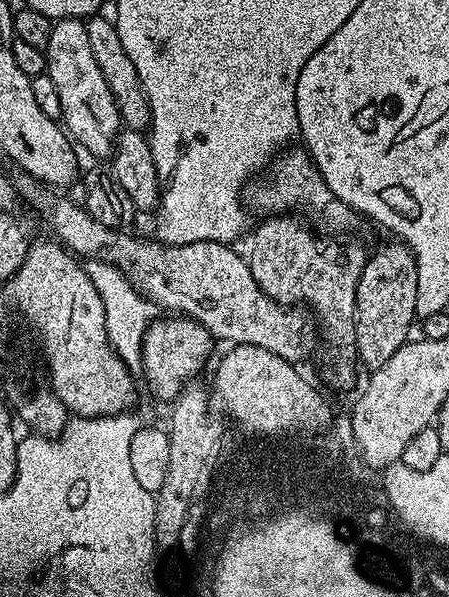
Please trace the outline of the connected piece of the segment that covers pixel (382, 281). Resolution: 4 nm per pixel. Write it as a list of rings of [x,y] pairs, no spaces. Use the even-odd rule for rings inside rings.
[[[392,240],[382,250],[368,255],[365,267],[357,281],[355,308],[357,309],[355,336],[357,357],[362,367],[375,371],[399,348],[410,341],[409,325],[418,317],[417,309],[417,261],[409,247],[400,240]]]

